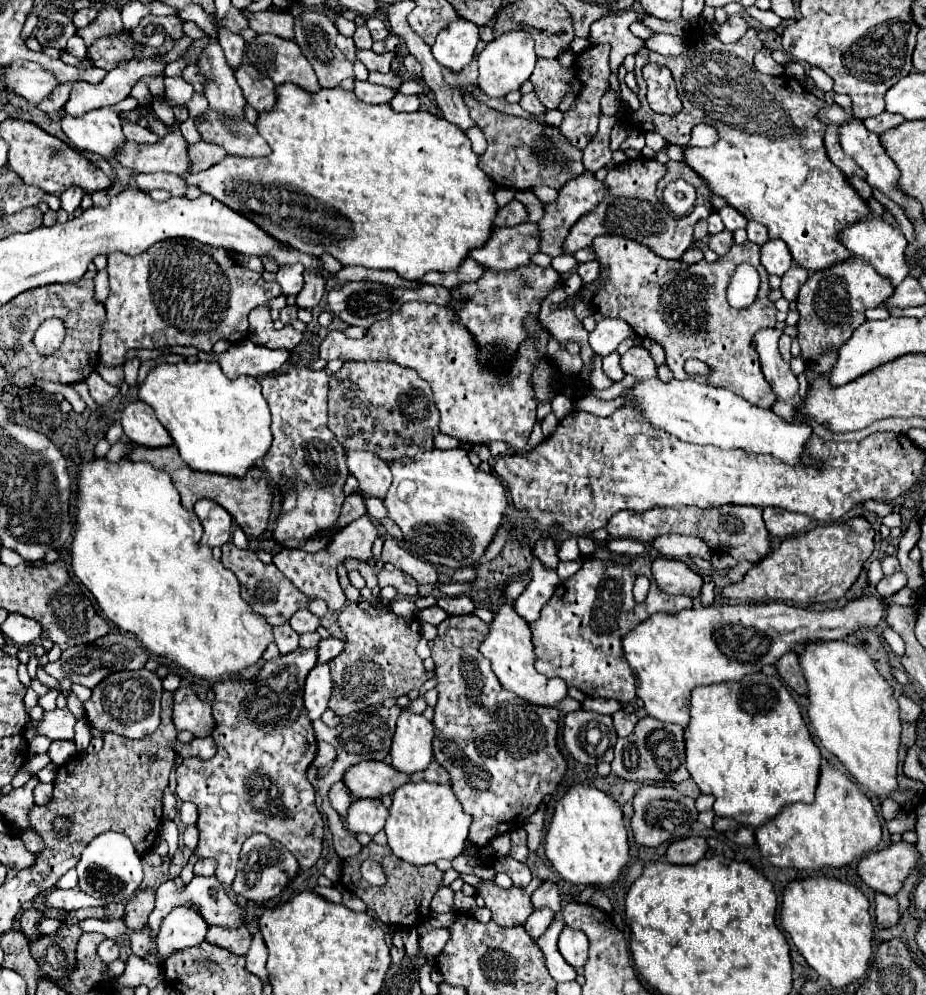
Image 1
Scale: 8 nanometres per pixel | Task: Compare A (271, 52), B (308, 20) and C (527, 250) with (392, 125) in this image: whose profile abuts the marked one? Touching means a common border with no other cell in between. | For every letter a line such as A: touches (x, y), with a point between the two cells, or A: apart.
A: touches (299, 86)
B: touches (330, 87)
C: touches (483, 243)

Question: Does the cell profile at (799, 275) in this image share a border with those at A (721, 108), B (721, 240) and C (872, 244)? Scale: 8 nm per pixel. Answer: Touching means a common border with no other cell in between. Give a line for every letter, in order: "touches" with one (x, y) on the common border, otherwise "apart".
A: touches (802, 267)
B: apart
C: apart

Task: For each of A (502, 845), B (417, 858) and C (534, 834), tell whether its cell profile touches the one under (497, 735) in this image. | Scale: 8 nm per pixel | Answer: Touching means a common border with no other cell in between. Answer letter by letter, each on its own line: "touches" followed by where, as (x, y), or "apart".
A: touches (497, 835)
B: touches (462, 809)
C: touches (531, 813)

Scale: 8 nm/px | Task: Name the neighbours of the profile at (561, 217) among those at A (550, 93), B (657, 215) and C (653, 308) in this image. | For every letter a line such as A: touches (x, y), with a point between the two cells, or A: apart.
A: apart
B: touches (584, 213)
C: apart

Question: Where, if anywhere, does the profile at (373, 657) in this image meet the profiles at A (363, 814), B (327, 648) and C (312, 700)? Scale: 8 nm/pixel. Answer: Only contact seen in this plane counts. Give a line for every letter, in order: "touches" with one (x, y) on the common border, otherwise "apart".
A: apart
B: touches (339, 653)
C: touches (332, 681)

